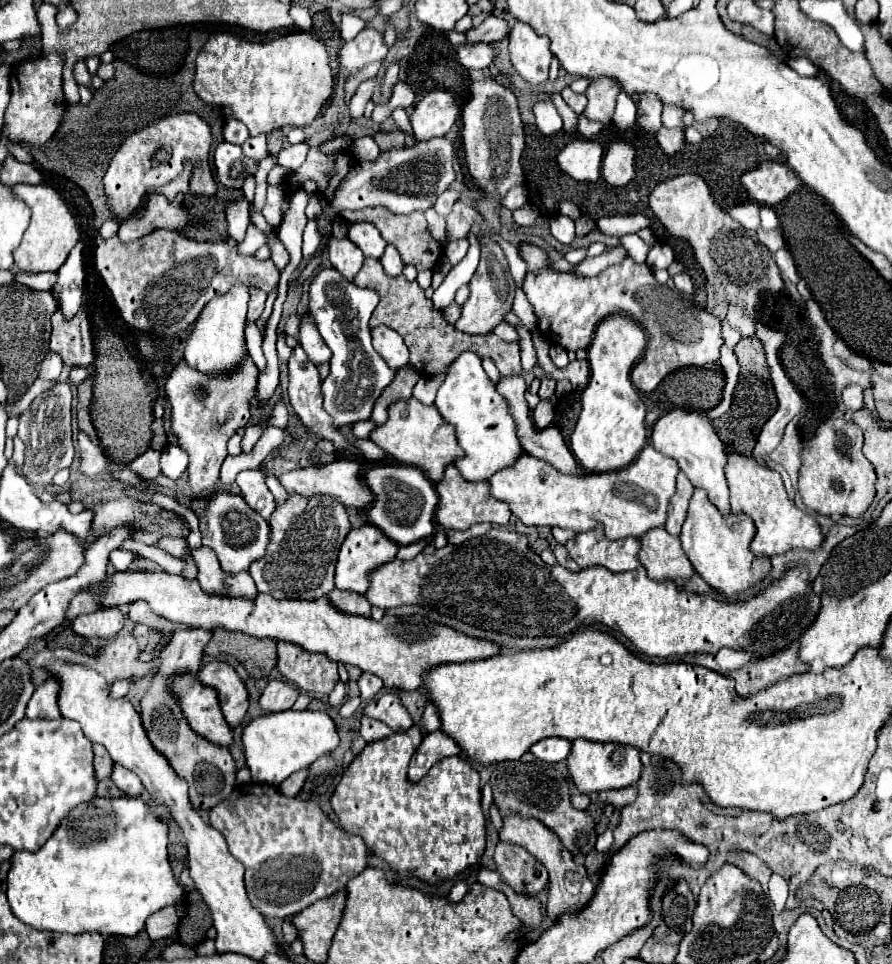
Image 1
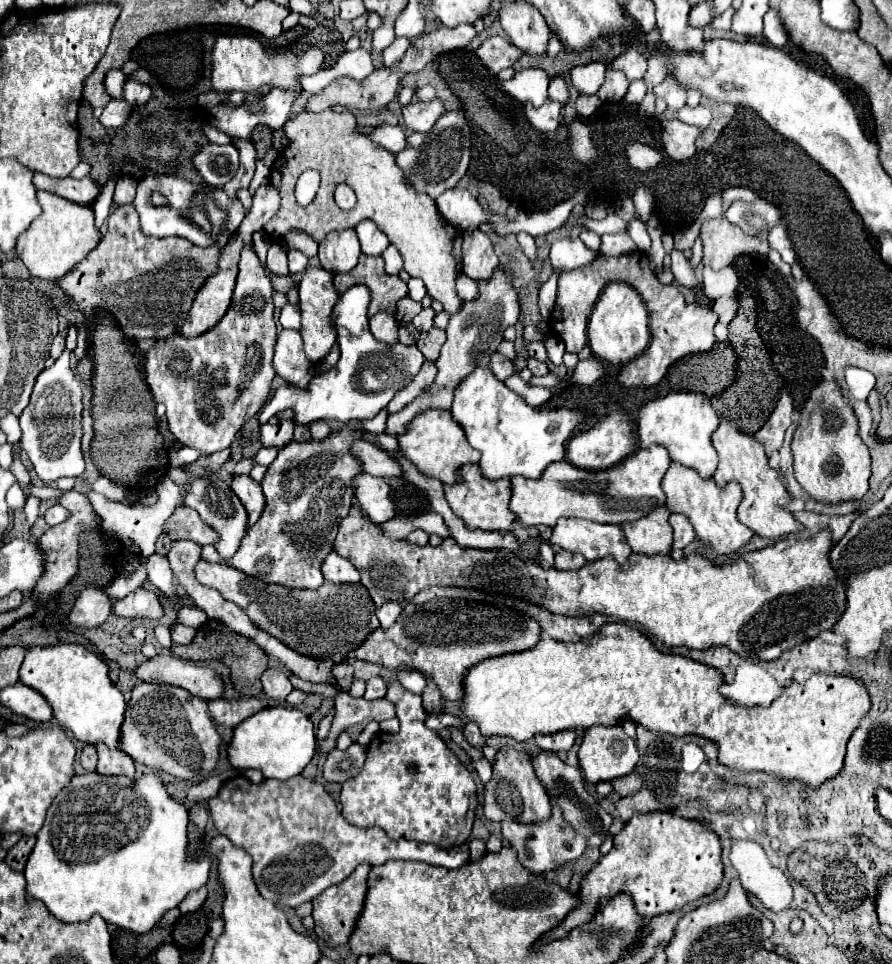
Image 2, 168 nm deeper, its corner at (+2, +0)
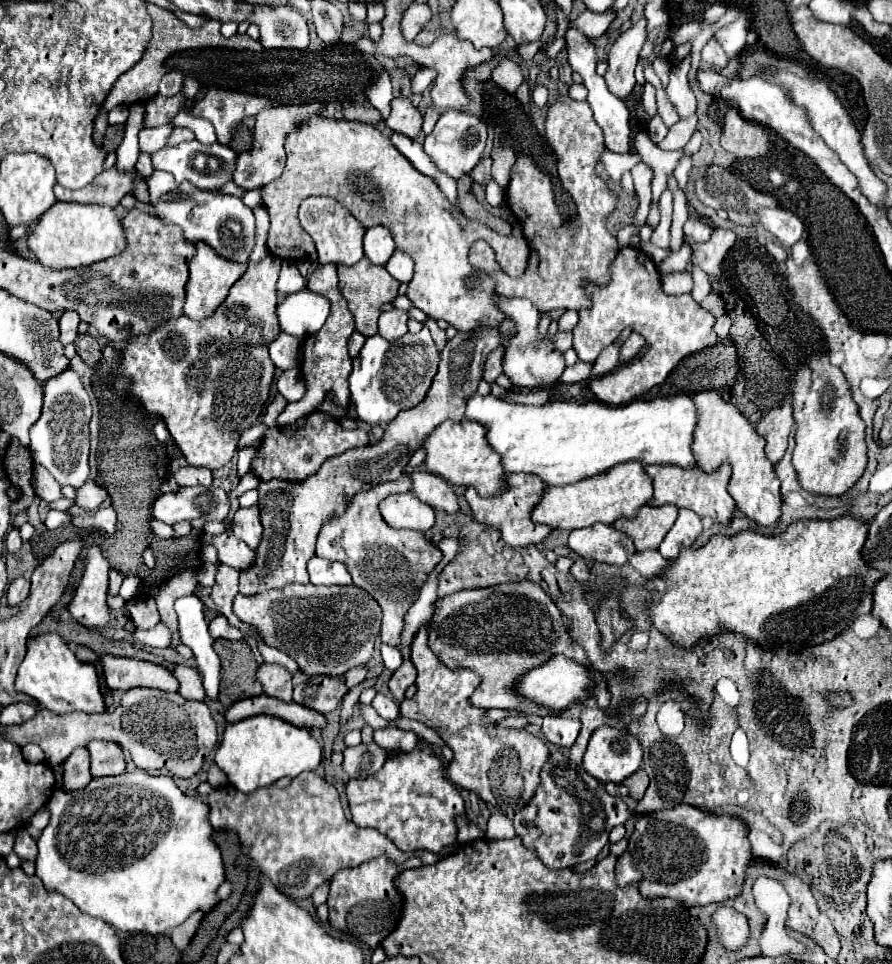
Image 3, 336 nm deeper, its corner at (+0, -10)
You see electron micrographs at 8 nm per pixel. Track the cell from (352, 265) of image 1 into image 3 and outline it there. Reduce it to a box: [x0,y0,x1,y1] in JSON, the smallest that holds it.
[300,198,366,266]

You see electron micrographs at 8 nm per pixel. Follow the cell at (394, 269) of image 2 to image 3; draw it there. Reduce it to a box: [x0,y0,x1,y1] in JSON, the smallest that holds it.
[386,250,414,282]

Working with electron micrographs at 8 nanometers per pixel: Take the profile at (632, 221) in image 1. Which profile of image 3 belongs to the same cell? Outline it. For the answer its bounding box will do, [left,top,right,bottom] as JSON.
[650,222,670,248]

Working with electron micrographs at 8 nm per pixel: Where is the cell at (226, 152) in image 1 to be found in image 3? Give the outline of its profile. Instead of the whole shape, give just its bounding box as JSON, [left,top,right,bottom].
[152,140,238,188]

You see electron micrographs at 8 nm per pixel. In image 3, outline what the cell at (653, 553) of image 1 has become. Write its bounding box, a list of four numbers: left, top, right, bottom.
[614,506,678,552]

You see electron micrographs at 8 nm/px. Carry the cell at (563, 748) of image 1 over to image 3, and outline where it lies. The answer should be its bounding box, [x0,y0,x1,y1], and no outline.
[542,716,580,750]

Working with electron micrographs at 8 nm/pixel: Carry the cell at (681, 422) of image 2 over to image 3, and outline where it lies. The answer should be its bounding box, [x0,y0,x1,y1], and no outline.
[466,394,698,488]

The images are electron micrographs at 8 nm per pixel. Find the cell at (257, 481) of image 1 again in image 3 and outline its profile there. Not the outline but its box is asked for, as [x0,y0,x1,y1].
[232,506,262,548]

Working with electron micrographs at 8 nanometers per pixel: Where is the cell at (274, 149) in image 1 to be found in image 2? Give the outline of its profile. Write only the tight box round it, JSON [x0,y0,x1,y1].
[252,126,272,158]

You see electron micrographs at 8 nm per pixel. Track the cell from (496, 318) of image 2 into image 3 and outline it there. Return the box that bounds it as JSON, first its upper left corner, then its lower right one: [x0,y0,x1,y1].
[240,326,510,594]

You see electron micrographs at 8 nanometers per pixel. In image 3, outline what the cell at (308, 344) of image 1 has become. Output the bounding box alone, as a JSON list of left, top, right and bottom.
[276,264,354,426]

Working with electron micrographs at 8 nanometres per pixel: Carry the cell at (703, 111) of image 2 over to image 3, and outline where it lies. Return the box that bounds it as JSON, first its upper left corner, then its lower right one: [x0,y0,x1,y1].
[666,54,696,120]

